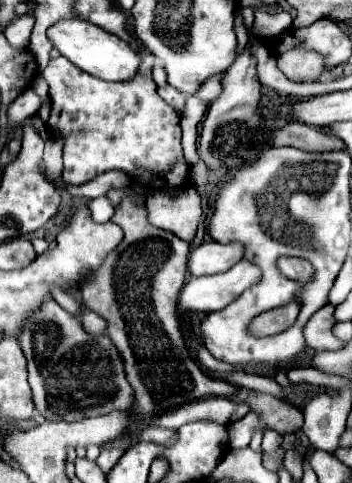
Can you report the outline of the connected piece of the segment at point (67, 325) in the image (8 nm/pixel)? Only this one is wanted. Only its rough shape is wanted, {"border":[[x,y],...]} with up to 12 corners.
{"border":[[54,299],[18,341],[34,407],[74,423],[132,407],[124,361]]}

